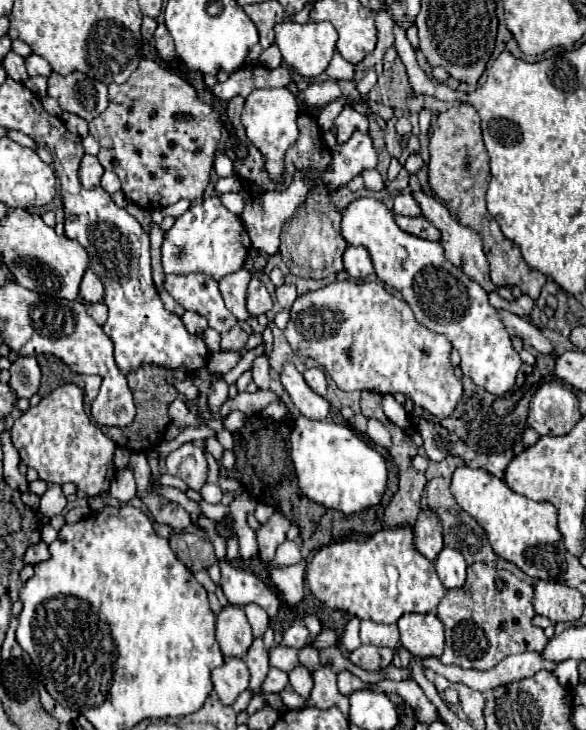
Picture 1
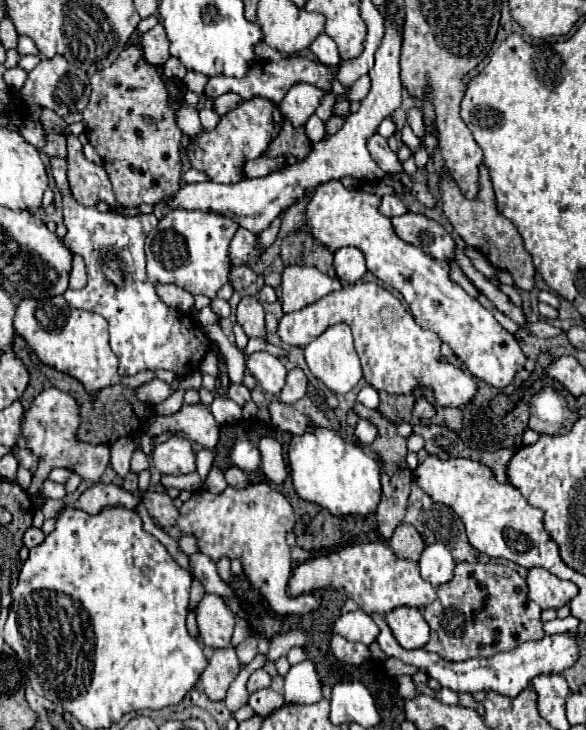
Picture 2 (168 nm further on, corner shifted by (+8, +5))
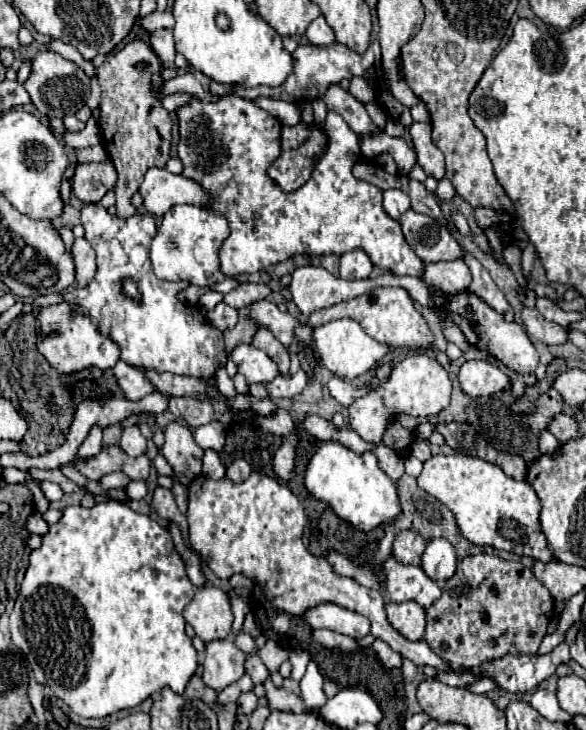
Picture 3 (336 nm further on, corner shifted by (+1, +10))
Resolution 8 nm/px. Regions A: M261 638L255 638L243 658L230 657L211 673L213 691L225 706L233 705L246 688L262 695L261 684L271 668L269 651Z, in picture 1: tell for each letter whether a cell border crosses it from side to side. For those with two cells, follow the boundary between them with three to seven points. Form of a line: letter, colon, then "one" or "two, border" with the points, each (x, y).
A: two, border (243, 658), (249, 672), (249, 687)

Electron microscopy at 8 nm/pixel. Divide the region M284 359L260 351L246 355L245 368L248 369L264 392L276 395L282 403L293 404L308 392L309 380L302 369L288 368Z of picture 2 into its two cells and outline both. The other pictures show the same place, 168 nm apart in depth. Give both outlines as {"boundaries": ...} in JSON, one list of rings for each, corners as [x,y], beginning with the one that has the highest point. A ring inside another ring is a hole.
{"boundaries":[[[[260,351],[246,355],[245,368],[248,369],[264,392],[278,396],[287,379],[288,367],[284,359],[274,357],[270,353]]],[[[298,367],[288,368],[287,379],[284,384],[284,389],[281,389],[278,394],[278,400],[282,403],[293,404],[295,401],[304,397],[308,392],[309,380],[302,369]]]]}

